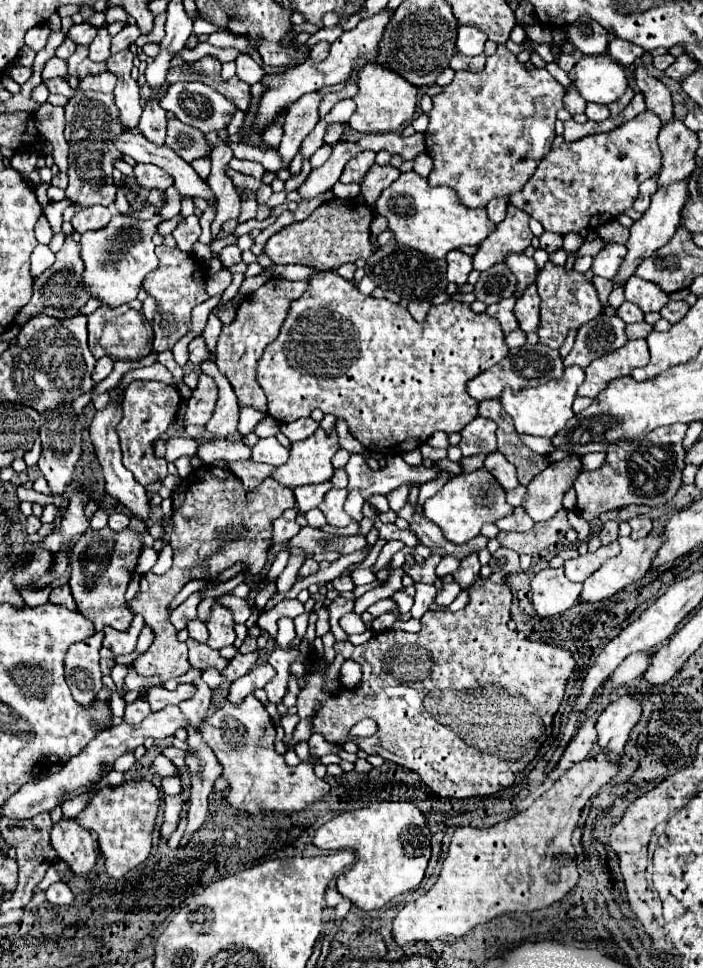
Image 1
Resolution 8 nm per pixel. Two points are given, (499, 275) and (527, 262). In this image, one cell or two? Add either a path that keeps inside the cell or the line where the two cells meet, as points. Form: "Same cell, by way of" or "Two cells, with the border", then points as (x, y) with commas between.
Two cells, with the border (505, 264), (507, 264), (507, 267), (511, 268), (513, 275), (515, 275), (518, 281), (518, 283), (516, 284), (514, 296)

